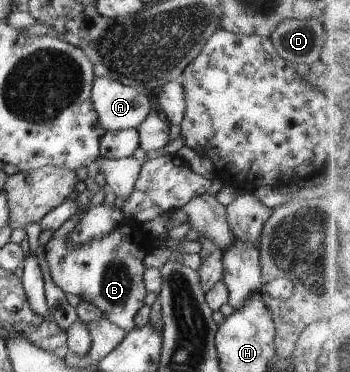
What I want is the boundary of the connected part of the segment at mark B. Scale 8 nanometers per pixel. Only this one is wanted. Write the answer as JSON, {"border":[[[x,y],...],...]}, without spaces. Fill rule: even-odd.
{"border":[[[82,211],[73,213],[42,247],[50,275],[57,287],[66,294],[78,295],[81,301],[95,305],[103,310],[106,319],[129,332],[134,329],[135,315],[145,305],[143,298],[147,293],[143,282],[143,273],[147,269],[143,259],[150,252],[150,240],[143,222],[125,219],[108,235],[73,246],[69,242],[69,235],[80,223],[81,217]]]}

